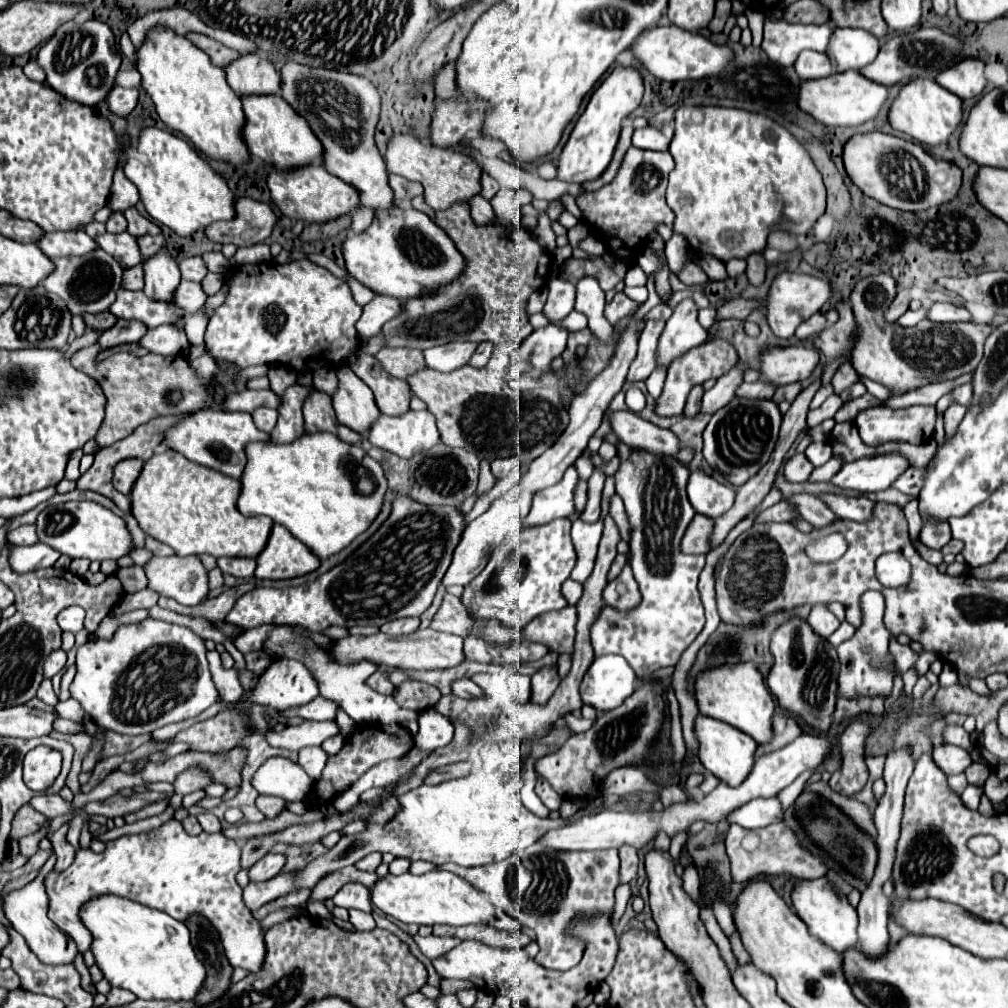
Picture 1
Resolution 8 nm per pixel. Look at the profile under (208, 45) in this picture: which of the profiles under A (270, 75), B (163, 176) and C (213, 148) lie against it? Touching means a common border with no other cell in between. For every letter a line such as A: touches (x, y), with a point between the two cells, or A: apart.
A: touches (231, 61)
B: apart
C: touches (203, 52)

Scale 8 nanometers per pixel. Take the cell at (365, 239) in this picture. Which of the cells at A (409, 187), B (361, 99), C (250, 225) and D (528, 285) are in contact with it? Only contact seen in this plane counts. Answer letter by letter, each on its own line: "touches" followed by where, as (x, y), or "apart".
A: touches (402, 206)
B: touches (384, 207)
C: apart
D: touches (454, 248)

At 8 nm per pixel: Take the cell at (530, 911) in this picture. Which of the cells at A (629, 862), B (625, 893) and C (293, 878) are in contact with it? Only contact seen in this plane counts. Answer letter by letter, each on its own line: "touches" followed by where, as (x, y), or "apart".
A: touches (619, 866)
B: touches (614, 897)
C: touches (476, 865)

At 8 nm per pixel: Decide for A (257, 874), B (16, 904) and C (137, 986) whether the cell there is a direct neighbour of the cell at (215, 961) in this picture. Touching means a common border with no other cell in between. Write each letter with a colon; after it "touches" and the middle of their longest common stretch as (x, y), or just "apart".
A: apart
B: apart
C: touches (197, 957)

